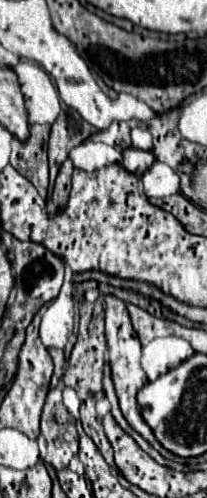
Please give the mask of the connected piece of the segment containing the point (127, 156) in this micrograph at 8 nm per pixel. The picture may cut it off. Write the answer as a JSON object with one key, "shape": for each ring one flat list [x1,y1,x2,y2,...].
{"shape":[[126,148,124,150,124,168,130,170,132,174,142,176,152,164,154,164,154,154,152,152,144,152,144,150,136,150,136,148]]}

